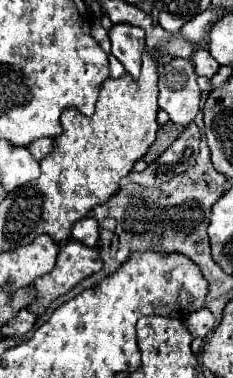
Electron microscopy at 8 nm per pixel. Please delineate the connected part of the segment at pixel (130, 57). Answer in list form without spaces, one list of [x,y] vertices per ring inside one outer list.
[[[114,24],[110,28],[110,40],[112,40],[112,54],[122,62],[122,66],[132,78],[138,78],[144,54],[144,30],[136,30],[142,32],[138,34],[138,38],[132,36],[134,30],[136,28],[130,24]]]

